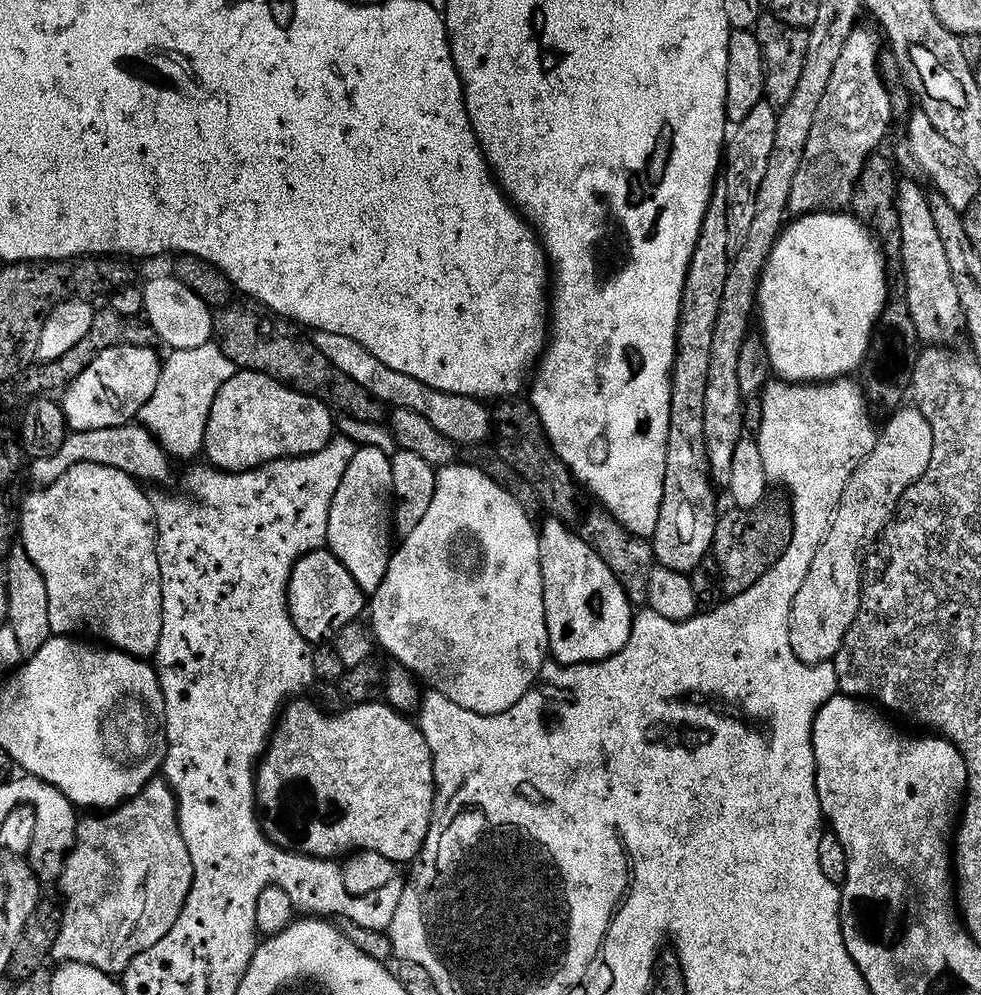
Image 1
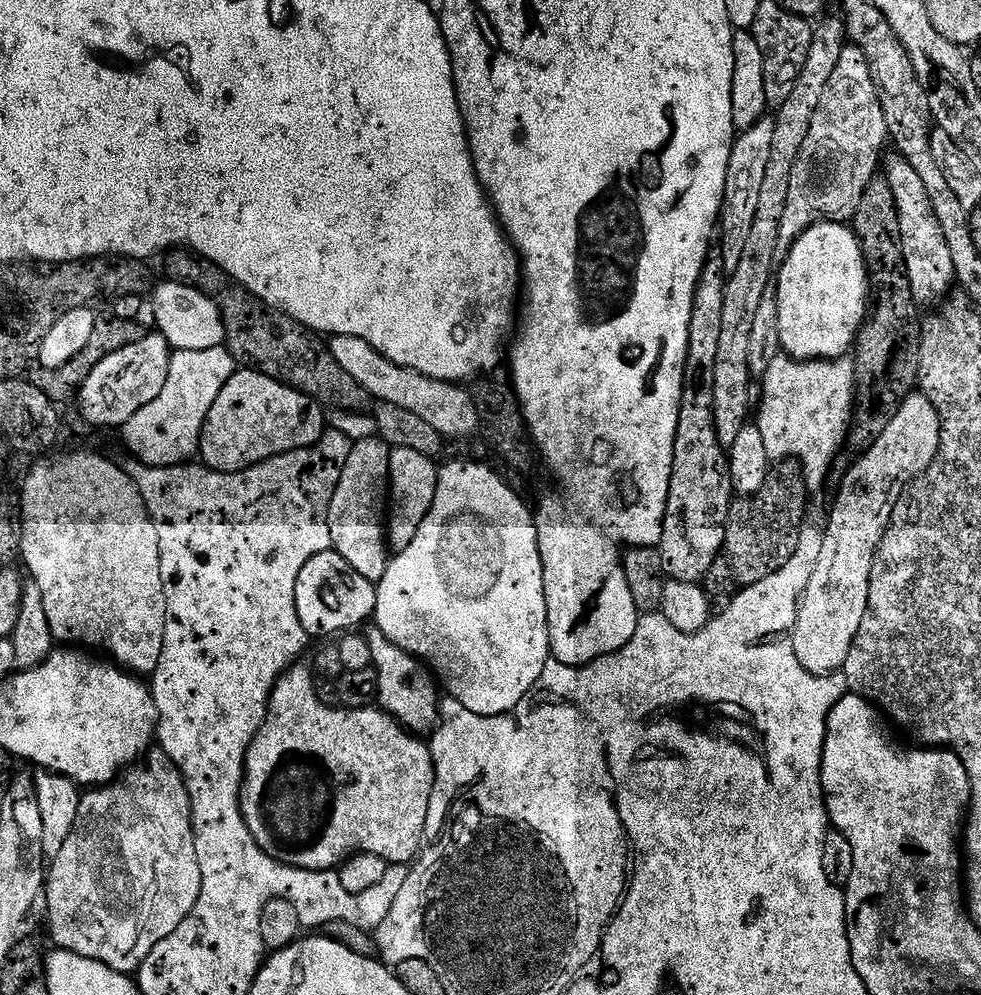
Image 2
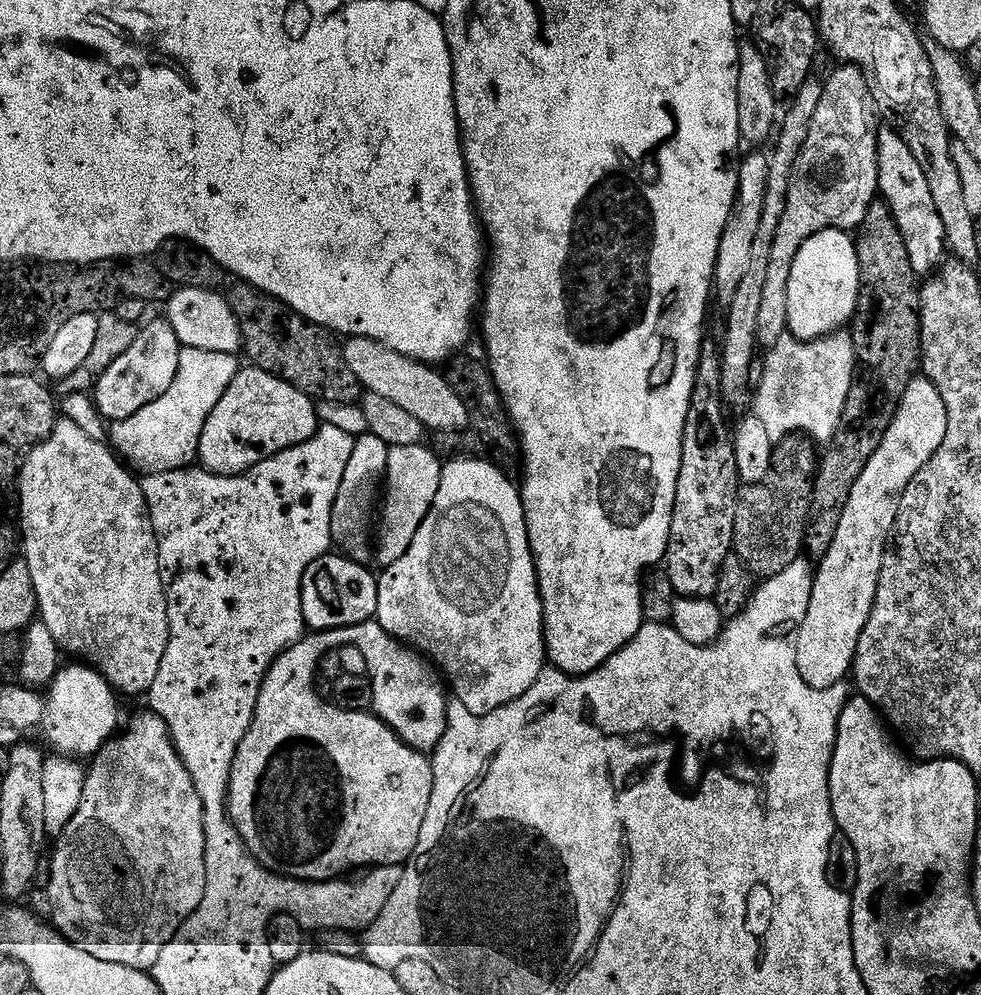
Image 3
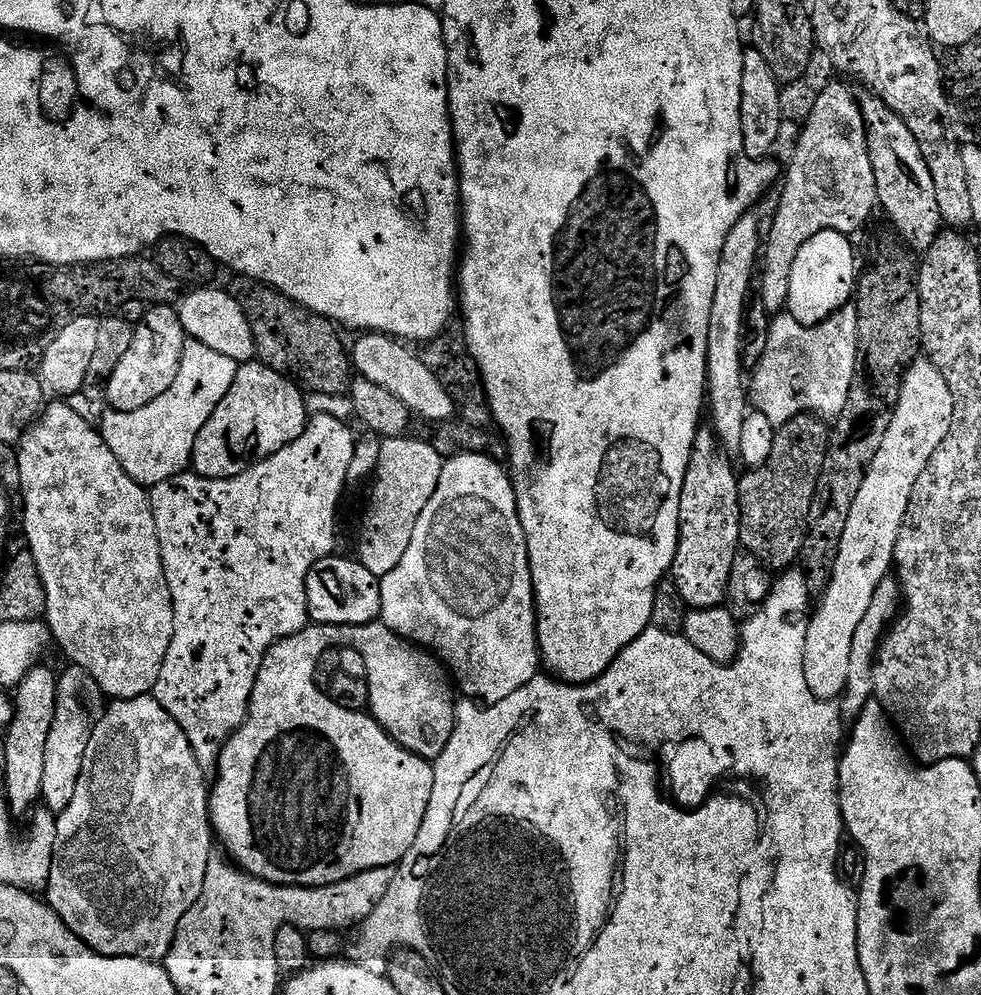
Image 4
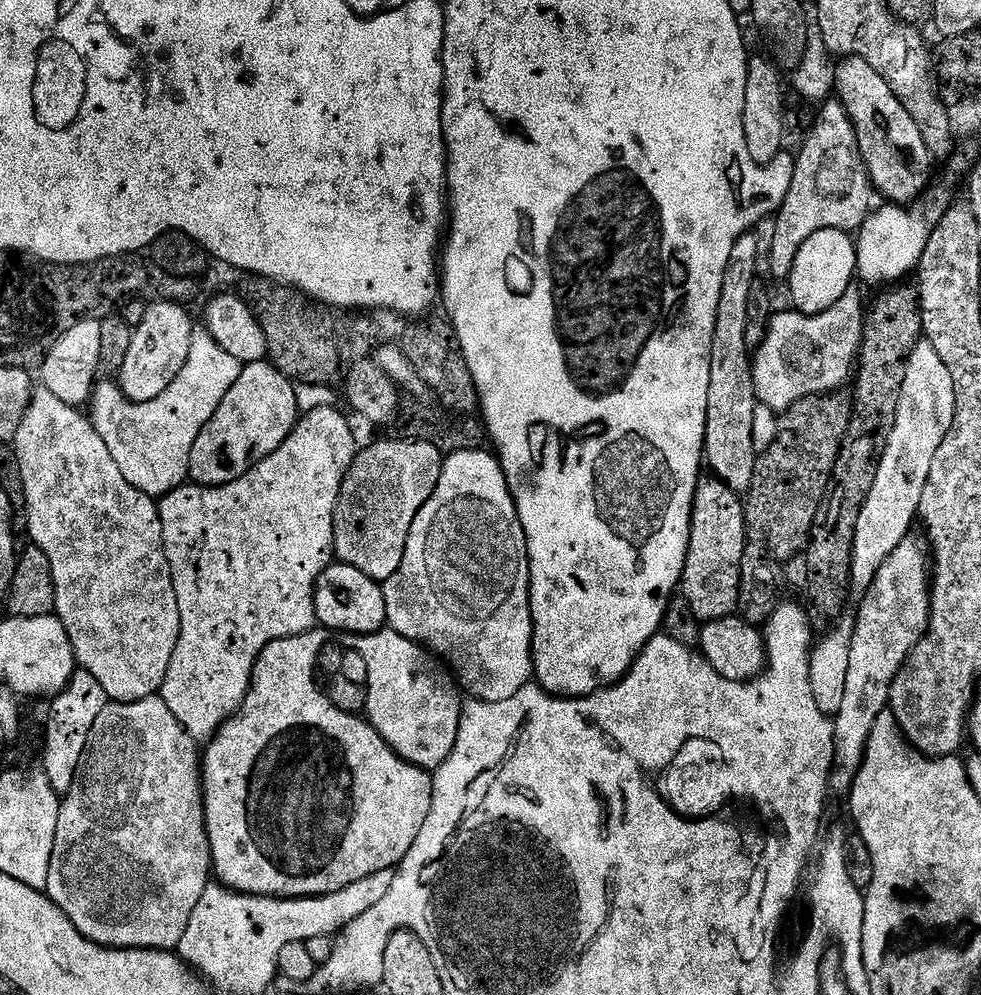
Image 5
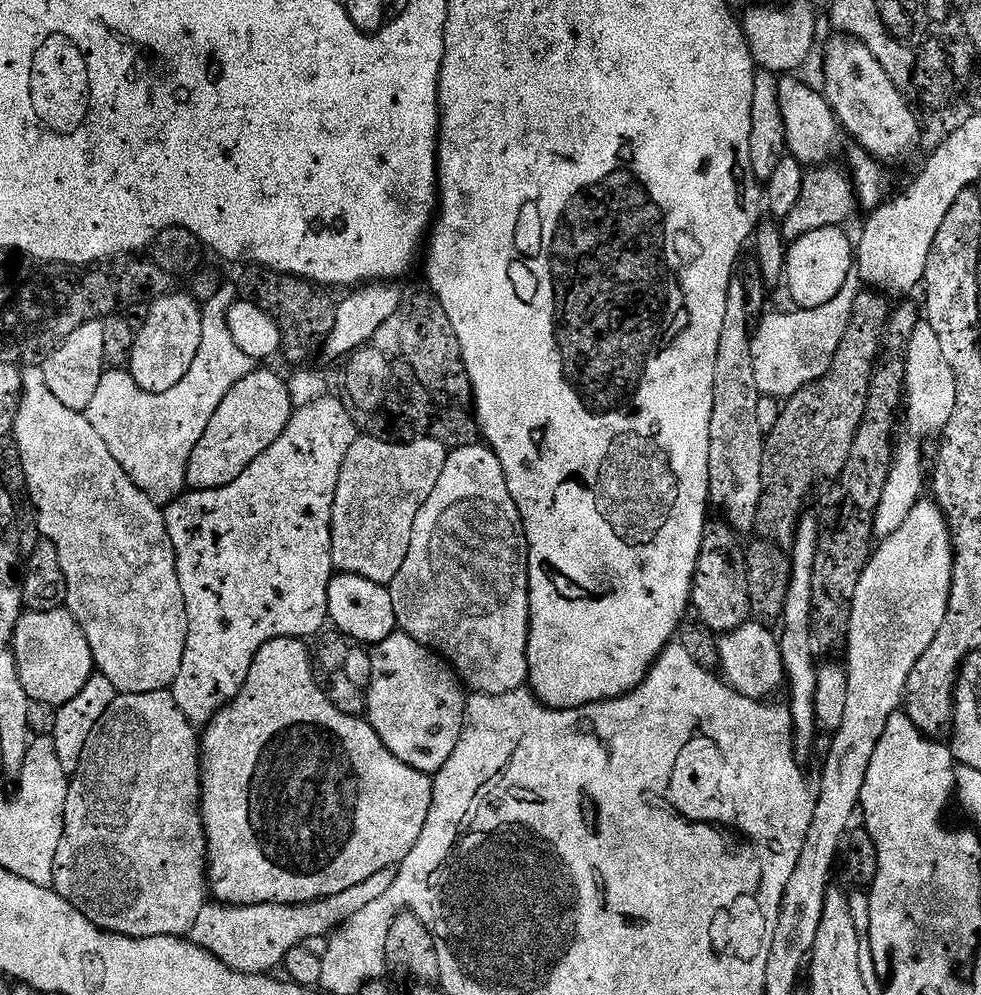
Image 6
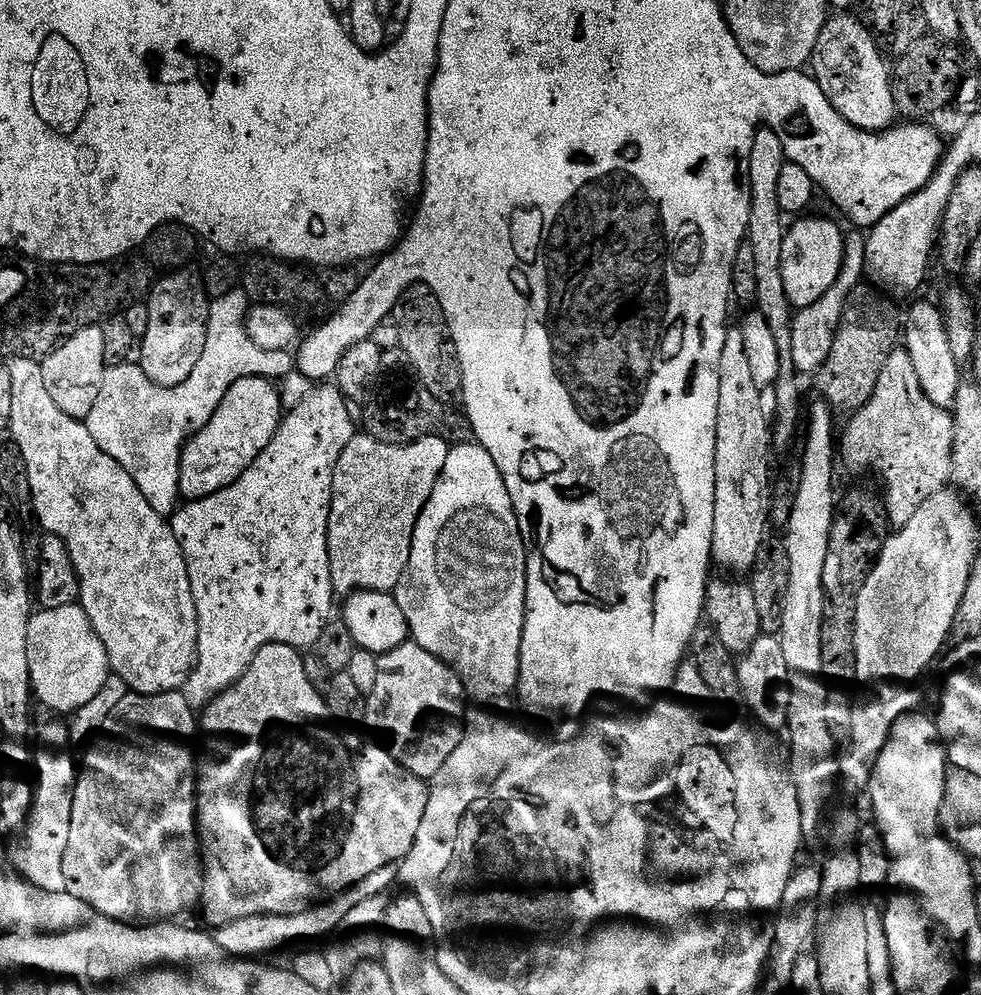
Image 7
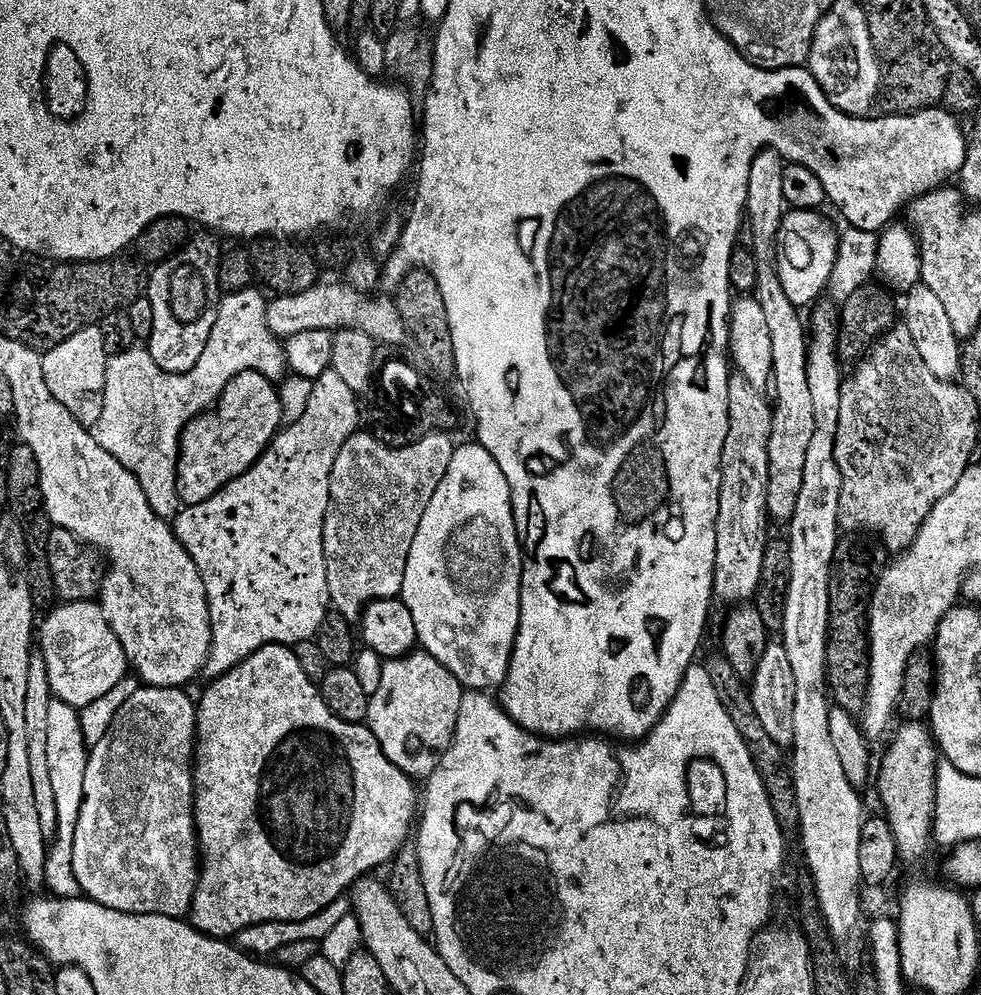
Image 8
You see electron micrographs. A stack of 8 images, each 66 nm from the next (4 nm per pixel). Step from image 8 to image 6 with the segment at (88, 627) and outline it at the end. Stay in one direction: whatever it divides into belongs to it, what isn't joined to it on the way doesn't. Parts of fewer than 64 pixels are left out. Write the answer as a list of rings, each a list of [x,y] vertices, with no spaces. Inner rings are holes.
[[[63,607],[49,612],[25,611],[12,638],[12,650],[17,660],[18,676],[31,703],[59,706],[78,698],[82,686],[94,675],[90,642],[78,622]]]

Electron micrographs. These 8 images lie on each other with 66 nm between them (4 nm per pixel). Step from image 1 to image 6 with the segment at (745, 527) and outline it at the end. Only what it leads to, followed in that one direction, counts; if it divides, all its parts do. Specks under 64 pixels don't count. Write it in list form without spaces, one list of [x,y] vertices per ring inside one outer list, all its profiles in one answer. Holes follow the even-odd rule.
[[[875,290],[860,291],[830,370],[822,379],[802,386],[802,390],[787,397],[774,430],[767,433],[762,454],[764,493],[758,506],[755,531],[779,548],[791,549],[796,540],[796,528],[805,515],[804,503],[812,487],[827,476],[839,476],[846,466],[846,458],[850,458],[850,446],[866,412],[872,374],[882,356],[889,315],[887,295]]]

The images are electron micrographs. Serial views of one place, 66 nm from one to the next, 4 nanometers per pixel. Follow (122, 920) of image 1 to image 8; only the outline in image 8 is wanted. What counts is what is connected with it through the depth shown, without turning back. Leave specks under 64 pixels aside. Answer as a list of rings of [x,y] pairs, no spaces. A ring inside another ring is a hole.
[[[140,686],[136,694],[113,718],[113,724],[98,743],[91,745],[86,766],[86,782],[78,826],[74,830],[74,878],[78,878],[81,893],[110,910],[139,916],[175,916],[184,918],[191,913],[196,883],[200,880],[196,813],[194,811],[194,749],[196,746],[197,701],[187,696],[184,688],[149,688]]]

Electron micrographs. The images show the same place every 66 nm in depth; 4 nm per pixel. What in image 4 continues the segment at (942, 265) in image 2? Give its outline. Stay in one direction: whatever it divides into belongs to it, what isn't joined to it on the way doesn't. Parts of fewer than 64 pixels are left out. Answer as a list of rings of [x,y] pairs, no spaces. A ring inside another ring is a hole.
[[[871,94],[859,97],[862,118],[866,122],[870,166],[874,166],[876,199],[879,207],[896,223],[899,239],[913,253],[923,254],[934,246],[940,237],[942,221],[938,210],[938,194],[934,194],[934,178],[930,178],[930,166],[918,146],[918,138],[910,134],[910,126],[886,102]]]

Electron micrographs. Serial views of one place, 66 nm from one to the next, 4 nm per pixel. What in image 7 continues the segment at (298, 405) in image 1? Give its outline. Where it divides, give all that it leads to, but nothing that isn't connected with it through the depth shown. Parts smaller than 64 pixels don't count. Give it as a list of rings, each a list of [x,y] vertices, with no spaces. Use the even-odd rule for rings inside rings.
[[[262,376],[242,378],[226,390],[214,418],[184,445],[180,459],[180,494],[185,501],[201,500],[234,483],[270,446],[282,419],[280,389]]]

